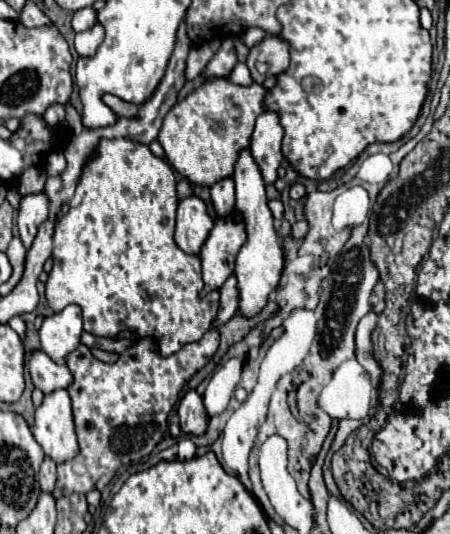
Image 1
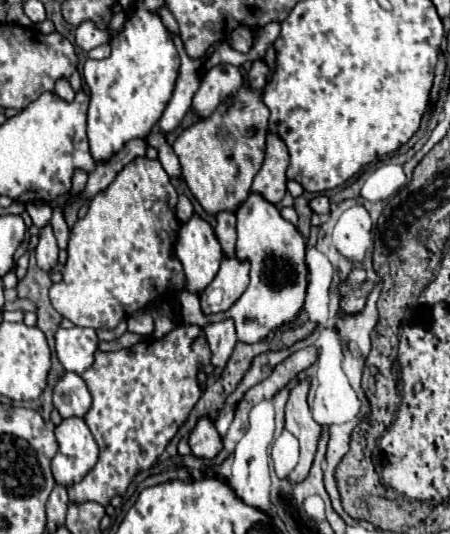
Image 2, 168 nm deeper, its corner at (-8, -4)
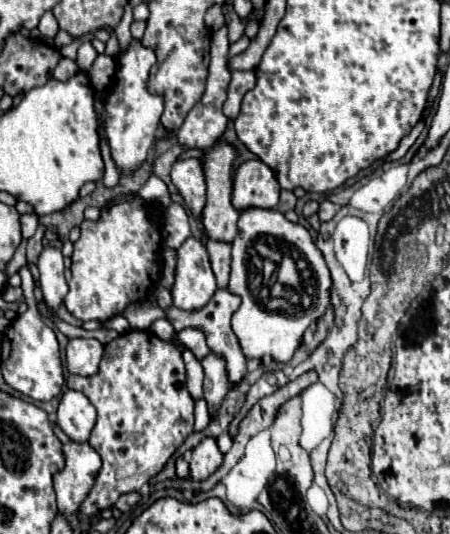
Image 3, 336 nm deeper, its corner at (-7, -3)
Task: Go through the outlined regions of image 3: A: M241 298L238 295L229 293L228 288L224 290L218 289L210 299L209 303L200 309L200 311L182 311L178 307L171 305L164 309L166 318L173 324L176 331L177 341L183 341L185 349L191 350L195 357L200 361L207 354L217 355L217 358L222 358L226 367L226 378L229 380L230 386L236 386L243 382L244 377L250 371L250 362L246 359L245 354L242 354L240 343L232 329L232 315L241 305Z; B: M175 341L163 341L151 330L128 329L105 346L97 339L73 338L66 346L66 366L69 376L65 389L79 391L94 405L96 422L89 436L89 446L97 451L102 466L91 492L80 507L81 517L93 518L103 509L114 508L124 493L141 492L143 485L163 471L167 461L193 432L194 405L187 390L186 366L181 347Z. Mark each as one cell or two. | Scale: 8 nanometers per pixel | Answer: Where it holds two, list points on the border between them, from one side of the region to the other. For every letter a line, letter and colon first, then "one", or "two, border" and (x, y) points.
A: two, border (176, 332), (185, 326), (199, 328), (204, 334), (210, 353)
B: two, border (104, 346), (97, 372), (90, 376), (70, 374)

